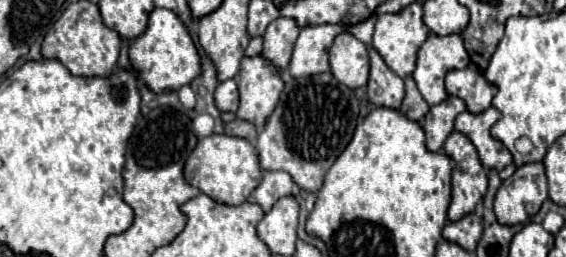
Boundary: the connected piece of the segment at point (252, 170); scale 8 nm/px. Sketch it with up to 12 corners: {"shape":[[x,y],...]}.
{"shape":[[208,135],[184,179],[216,203],[242,205],[260,183],[246,139]]}

